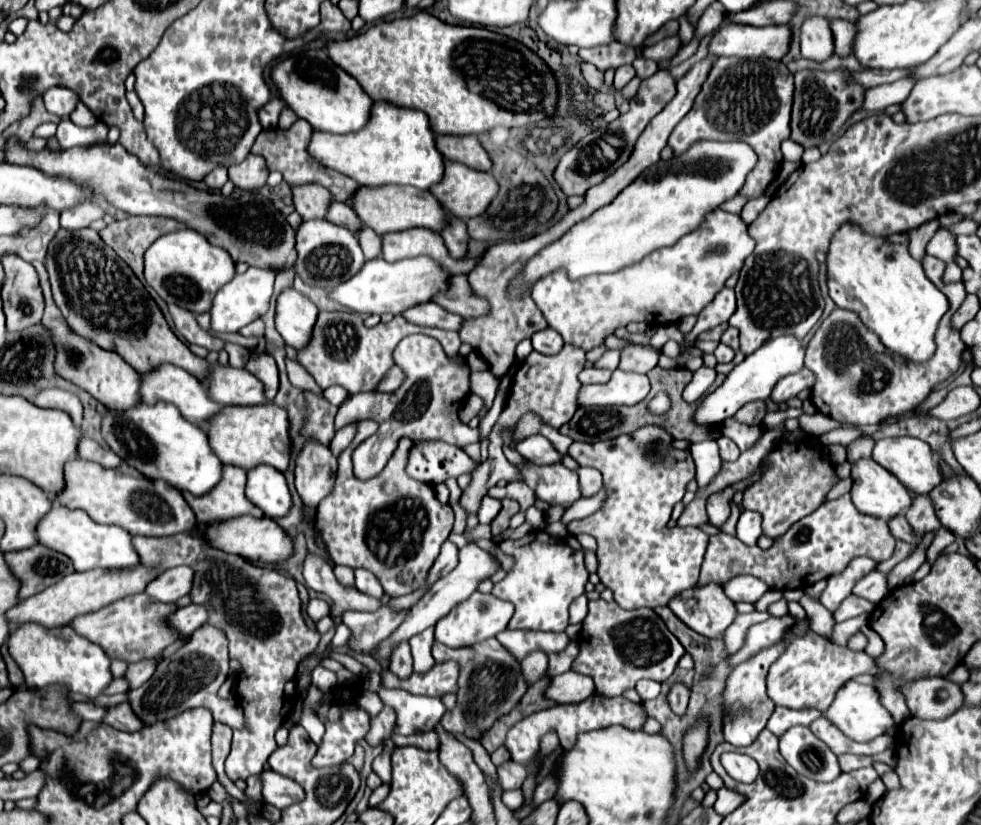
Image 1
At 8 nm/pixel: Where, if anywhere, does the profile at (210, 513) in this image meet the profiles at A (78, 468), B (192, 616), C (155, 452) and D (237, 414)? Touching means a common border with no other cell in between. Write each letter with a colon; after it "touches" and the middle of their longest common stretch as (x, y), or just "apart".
A: touches (191, 507)
B: apart
C: touches (211, 490)
D: touches (237, 466)

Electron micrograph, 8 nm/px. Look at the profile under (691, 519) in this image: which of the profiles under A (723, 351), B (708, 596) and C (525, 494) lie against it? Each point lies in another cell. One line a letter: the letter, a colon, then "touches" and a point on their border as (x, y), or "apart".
A: apart
B: apart
C: apart

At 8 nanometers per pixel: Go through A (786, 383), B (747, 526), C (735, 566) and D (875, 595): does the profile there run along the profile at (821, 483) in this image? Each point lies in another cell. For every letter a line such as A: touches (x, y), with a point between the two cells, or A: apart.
A: apart
B: touches (760, 516)
C: touches (800, 519)
D: apart

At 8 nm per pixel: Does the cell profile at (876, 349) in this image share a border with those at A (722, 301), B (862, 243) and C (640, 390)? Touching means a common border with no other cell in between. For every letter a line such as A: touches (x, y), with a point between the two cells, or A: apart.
A: apart
B: touches (935, 330)
C: apart

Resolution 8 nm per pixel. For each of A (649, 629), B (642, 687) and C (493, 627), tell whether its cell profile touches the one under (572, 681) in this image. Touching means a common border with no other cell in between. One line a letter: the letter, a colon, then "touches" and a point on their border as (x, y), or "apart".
A: touches (585, 675)
B: apart
C: apart

